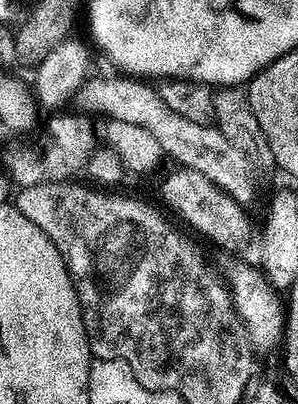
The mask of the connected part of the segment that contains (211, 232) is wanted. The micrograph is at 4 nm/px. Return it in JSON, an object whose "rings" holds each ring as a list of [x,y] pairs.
{"rings":[[[186,166],[173,168],[161,182],[161,198],[165,201],[166,211],[174,210],[186,222],[184,225],[190,231],[198,230],[193,232],[200,235],[206,243],[214,242],[221,250],[241,250],[253,234],[249,220],[245,216],[246,209],[231,196],[227,196],[227,192],[211,184],[211,180],[203,176],[203,172],[195,172]]]}

